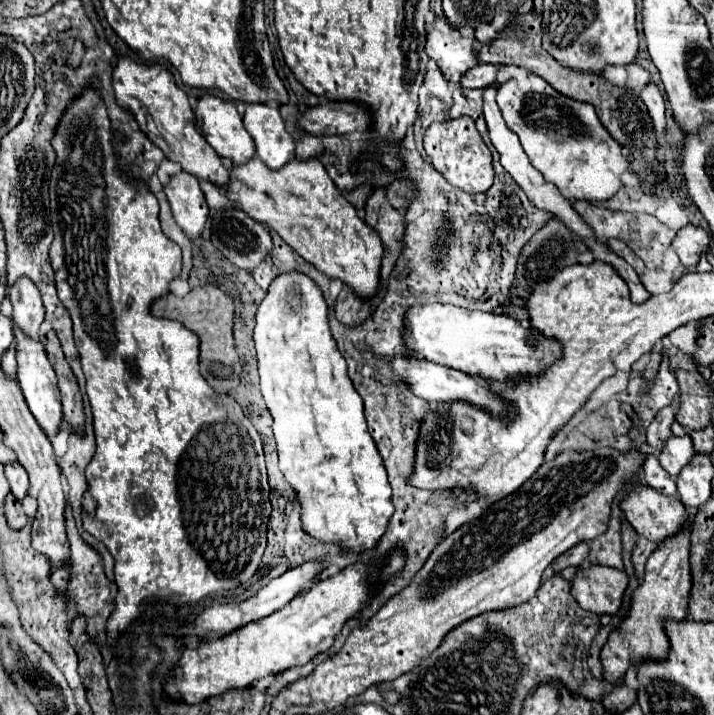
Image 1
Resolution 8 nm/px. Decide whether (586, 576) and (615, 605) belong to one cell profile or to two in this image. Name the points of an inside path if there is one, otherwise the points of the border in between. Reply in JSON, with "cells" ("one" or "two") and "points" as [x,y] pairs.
{"cells":"one","points":[[611,608]]}

